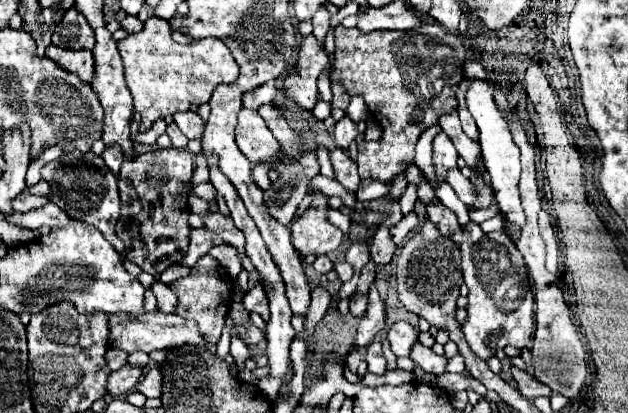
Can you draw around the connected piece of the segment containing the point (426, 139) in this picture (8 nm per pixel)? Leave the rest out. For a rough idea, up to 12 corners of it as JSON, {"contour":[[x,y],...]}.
{"contour":[[433,125],[415,147],[415,165],[435,181],[431,145],[442,129]]}

